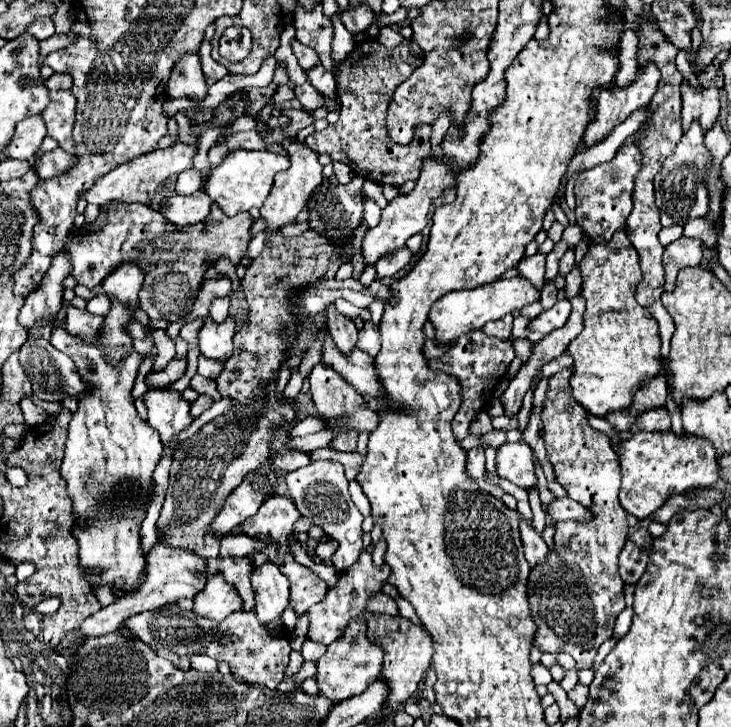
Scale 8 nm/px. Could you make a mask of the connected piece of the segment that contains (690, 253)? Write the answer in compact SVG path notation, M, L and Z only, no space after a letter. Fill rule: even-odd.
M679 237L671 245L665 247L663 267L665 267L665 291L671 293L675 289L675 279L679 269L697 267L701 263L701 239Z

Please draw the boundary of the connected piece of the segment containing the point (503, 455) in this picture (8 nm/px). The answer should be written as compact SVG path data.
M525 441L505 443L497 449L497 475L507 479L525 491L535 487L535 467L533 467L533 451Z

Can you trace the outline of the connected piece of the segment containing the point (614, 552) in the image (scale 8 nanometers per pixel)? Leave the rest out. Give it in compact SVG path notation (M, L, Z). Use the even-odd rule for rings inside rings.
M563 369L549 379L547 399L543 403L543 439L547 449L547 459L553 465L557 481L563 485L567 495L581 503L585 509L593 513L591 521L559 521L555 525L555 547L547 553L547 563L543 567L531 567L529 575L529 591L527 601L531 607L531 615L537 625L537 633L533 645L543 653L569 653L579 669L591 669L593 657L601 643L605 643L613 635L613 625L617 615L625 609L625 593L623 581L617 569L617 557L627 539L627 515L619 505L619 457L611 447L611 439L605 433L595 431L587 423L587 411L571 399L571 385L569 385L571 369Z

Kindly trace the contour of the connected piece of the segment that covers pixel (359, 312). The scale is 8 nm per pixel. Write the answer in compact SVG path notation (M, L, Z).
M344 299L335 301L335 306L340 313L349 316L352 320L357 317L360 317L363 320L371 320L369 308L354 307L350 302Z

